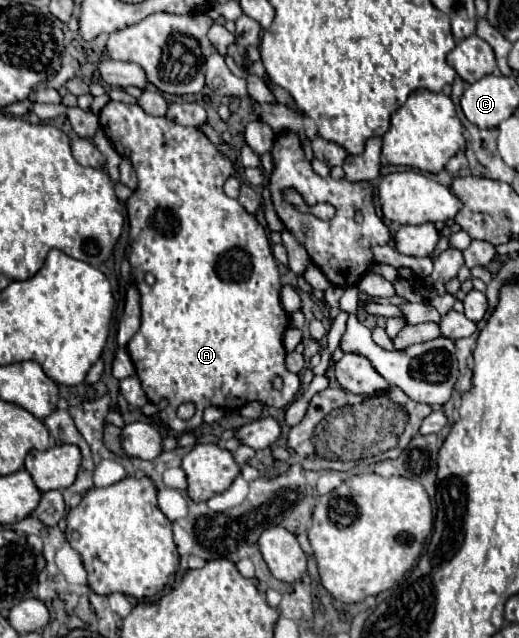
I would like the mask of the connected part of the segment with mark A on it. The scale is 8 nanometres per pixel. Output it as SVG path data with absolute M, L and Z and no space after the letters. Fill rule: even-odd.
M109 101L101 113L99 113L99 123L105 131L105 135L109 137L109 141L113 143L115 151L121 157L127 157L133 163L133 169L137 173L139 185L133 191L133 195L127 199L127 217L129 217L129 253L127 259L133 267L133 275L137 281L137 289L141 293L141 329L137 331L137 335L129 341L127 351L131 355L131 361L137 369L137 377L141 379L141 387L145 391L145 395L149 397L151 403L159 403L161 399L167 399L167 407L159 413L161 421L165 425L169 425L173 431L193 431L203 423L203 409L209 405L221 407L221 409L239 409L241 405L249 403L249 401L267 401L269 407L285 407L289 403L293 403L301 391L301 383L299 377L289 373L285 369L285 349L283 349L283 333L289 325L289 315L283 309L281 301L279 301L279 291L281 291L281 279L279 279L279 269L277 263L273 259L271 253L271 245L267 239L265 229L259 225L259 221L249 215L241 203L237 199L231 199L223 193L223 183L227 177L231 177L235 173L235 165L231 159L227 159L225 155L221 155L221 151L217 149L217 145L213 145L197 127L183 127L167 117L153 117L147 115L139 105L127 105L127 103L117 103L117 101ZM145 273L153 273L155 275L155 283L147 285L145 283ZM275 377L283 379L283 387L279 391L273 389L271 381ZM181 403L193 403L195 405L195 415L187 421L177 417L177 407Z

